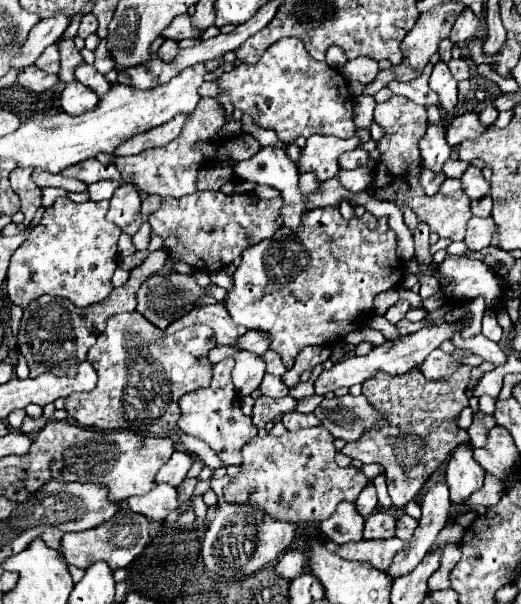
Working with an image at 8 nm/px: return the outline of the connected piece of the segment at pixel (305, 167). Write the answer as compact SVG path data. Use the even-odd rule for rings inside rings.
M354 134L352 138L340 140L336 136L312 136L308 138L302 160L298 162L300 172L314 172L318 180L330 180L340 170L338 158L340 154L354 150L360 144L360 138Z

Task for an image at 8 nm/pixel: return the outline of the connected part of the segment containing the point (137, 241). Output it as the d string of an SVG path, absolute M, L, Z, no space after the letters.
M143 222L138 232L132 237L132 242L138 251L146 250L150 243L151 228L148 222Z

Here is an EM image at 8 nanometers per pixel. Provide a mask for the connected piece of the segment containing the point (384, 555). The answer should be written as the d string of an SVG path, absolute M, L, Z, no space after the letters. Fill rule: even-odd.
M388 538L388 540L360 540L360 542L348 542L336 548L336 554L340 554L344 560L358 560L368 562L376 570L388 570L392 564L392 558L404 550L406 542L400 542L400 538Z

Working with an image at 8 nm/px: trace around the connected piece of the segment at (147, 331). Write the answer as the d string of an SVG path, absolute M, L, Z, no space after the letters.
M124 312L116 314L108 320L106 330L98 336L96 344L88 352L88 362L98 372L98 384L89 392L75 392L66 398L66 412L84 428L98 428L98 430L118 430L126 428L136 434L160 434L168 436L178 418L180 408L178 400L182 394L192 392L200 386L208 386L212 378L212 362L206 358L210 348L214 348L214 332L208 326L192 326L178 330L170 338L158 340L152 344L154 334L162 334L154 324L144 320L138 312Z

